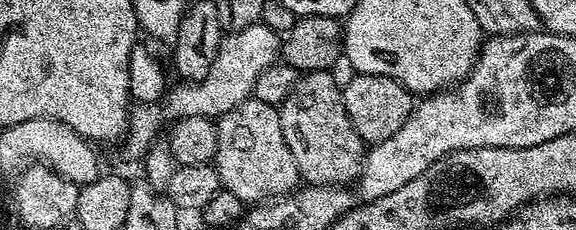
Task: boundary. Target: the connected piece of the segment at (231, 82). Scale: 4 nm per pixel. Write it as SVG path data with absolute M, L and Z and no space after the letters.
M256 24L249 28L232 30L224 33L221 44L217 48L217 56L213 56L213 64L209 72L199 82L180 81L166 91L168 119L174 120L185 116L205 116L218 120L222 114L237 108L246 98L255 92L257 76L265 72L276 62L281 54L281 38L268 26Z

